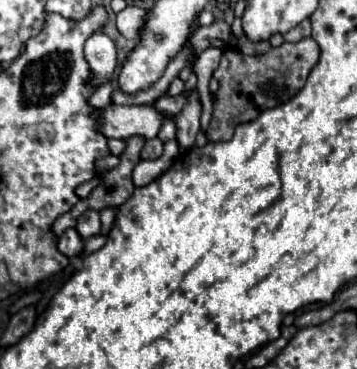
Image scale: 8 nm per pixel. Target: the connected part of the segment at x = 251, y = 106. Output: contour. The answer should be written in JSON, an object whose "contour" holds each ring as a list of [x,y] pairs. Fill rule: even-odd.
{"contour":[[[311,37],[301,39],[299,43],[283,43],[279,47],[271,47],[263,55],[243,55],[233,47],[225,49],[219,67],[213,73],[213,77],[219,81],[219,91],[215,93],[213,119],[205,131],[207,139],[213,143],[229,141],[239,123],[253,121],[259,113],[289,101],[305,85],[305,79],[317,59],[319,45]]]}

